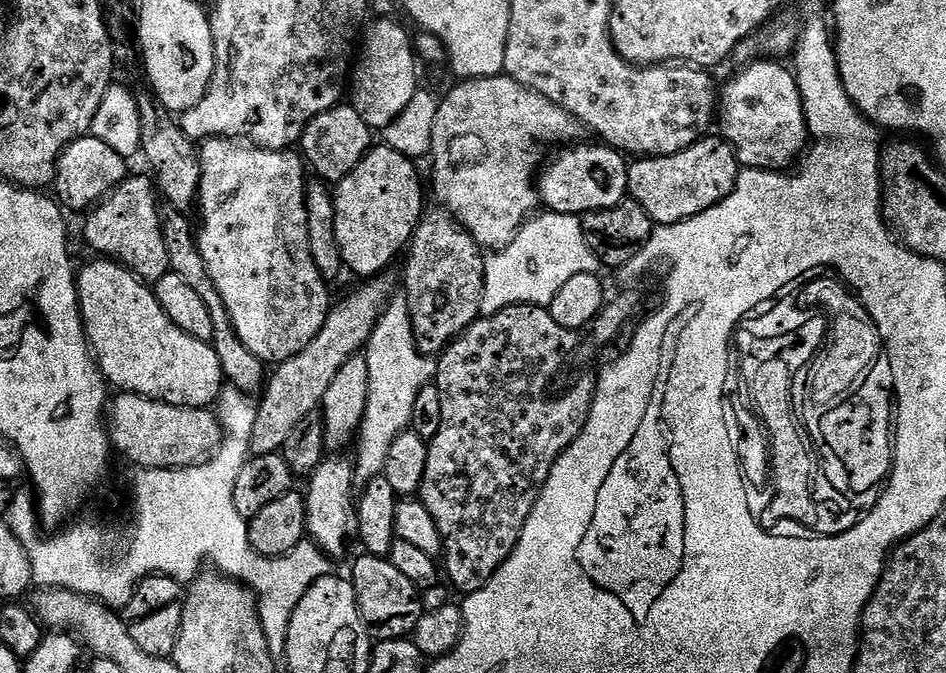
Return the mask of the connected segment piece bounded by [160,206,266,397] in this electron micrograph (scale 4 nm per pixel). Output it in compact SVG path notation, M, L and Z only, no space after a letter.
M171 206L161 207L160 225L162 226L162 239L166 242L166 258L168 267L174 274L178 274L198 293L202 302L206 302L206 310L210 310L210 319L214 322L214 338L210 341L212 349L218 354L218 362L224 371L224 379L231 387L255 397L266 384L266 365L259 360L238 338L234 326L230 322L230 314L226 310L226 302L222 302L222 294L218 294L218 286L210 278L210 270L206 270L206 262L202 262L202 254L196 245L196 232L194 224L188 221L185 213Z

